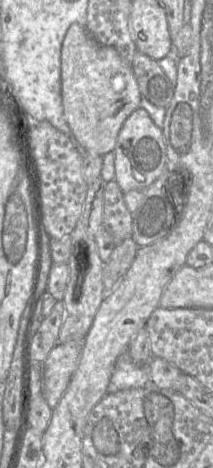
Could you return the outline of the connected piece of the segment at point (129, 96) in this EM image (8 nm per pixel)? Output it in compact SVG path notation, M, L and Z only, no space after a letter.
M73 23L61 48L62 103L65 118L80 144L90 153L103 157L115 149L118 133L130 114L140 107L142 95L132 67L110 46L99 44L85 26Z

